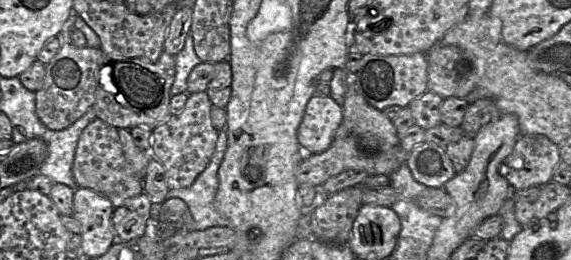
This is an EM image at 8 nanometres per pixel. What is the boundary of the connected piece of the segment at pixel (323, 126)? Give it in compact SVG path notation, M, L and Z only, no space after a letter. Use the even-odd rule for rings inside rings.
M312 96L297 129L297 140L307 154L327 150L342 123L342 107L331 96Z

